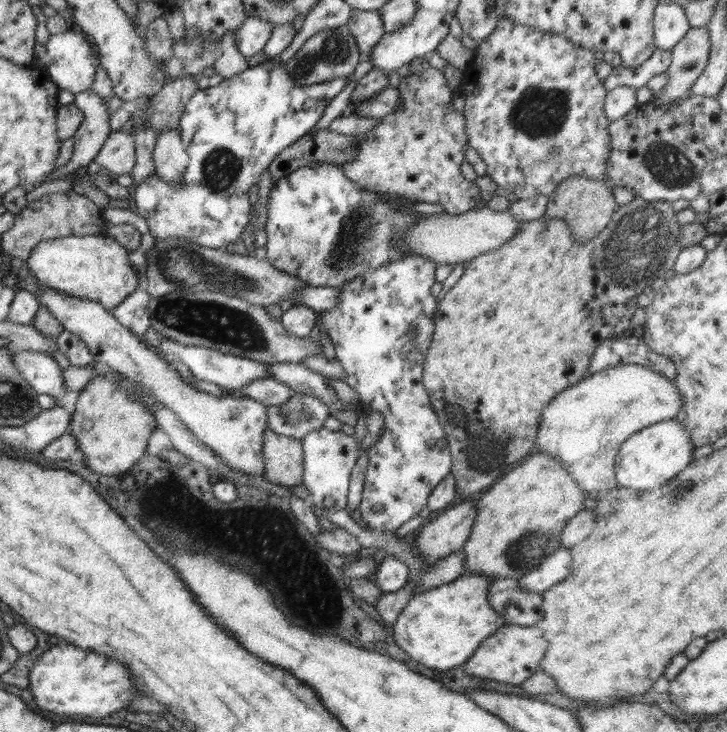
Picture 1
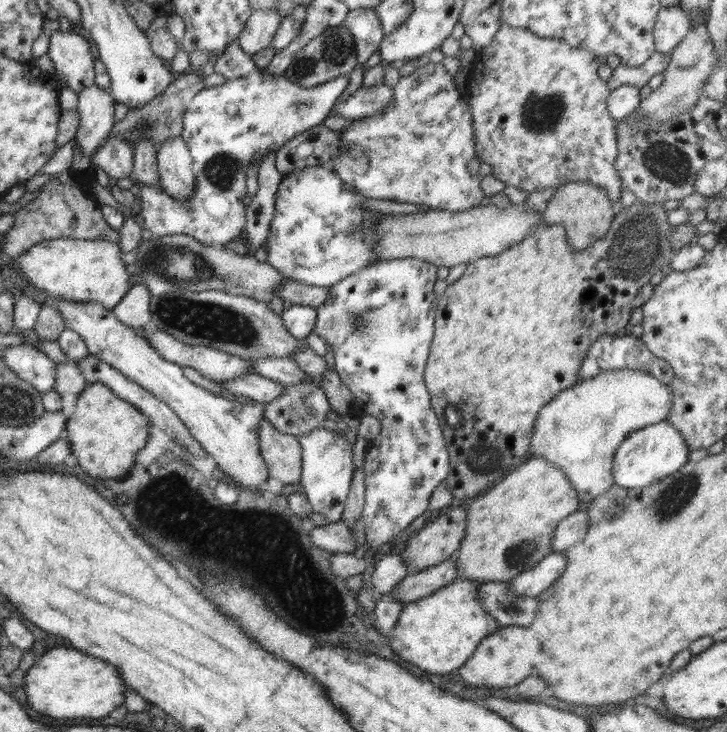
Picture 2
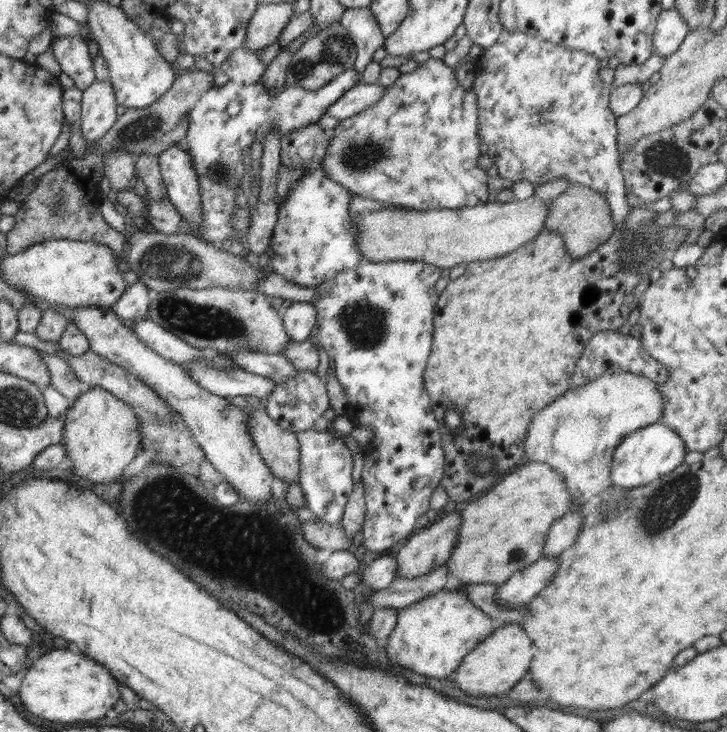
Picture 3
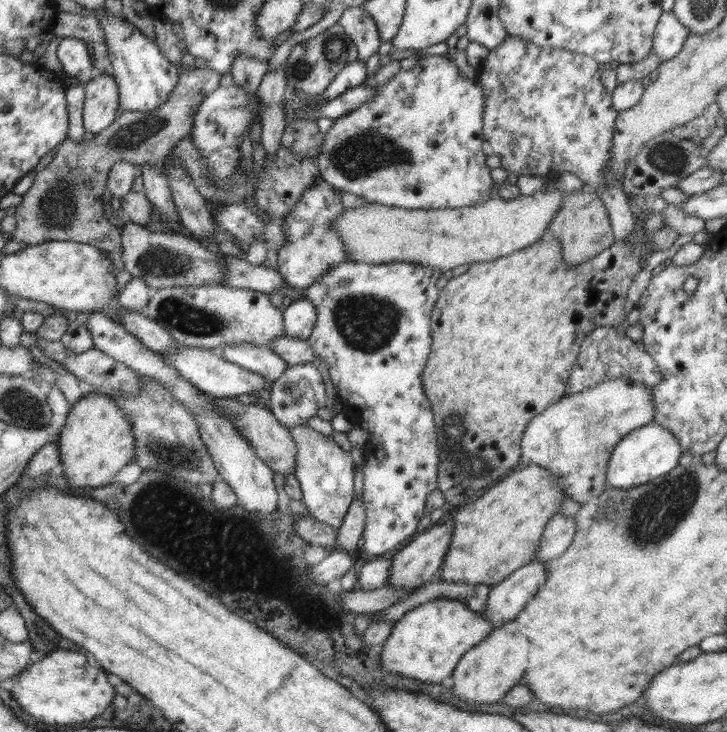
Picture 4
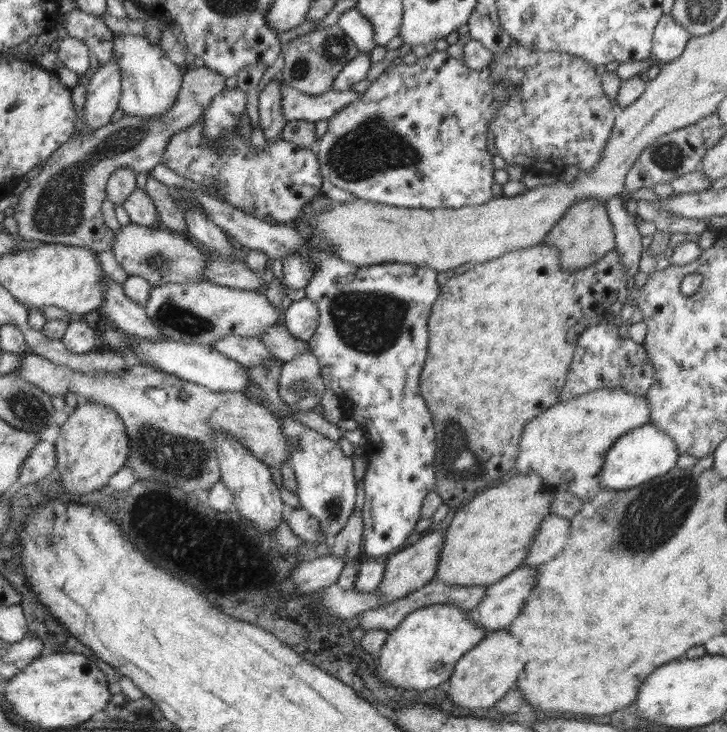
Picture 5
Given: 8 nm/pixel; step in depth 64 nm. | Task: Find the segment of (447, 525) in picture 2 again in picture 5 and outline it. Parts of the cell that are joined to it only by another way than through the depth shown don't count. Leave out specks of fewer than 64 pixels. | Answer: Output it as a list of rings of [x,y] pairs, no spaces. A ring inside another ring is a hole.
[[[439,529],[427,535],[424,534],[415,544],[383,559],[385,561],[384,576],[378,588],[383,600],[381,605],[390,604],[397,598],[405,597],[430,582],[435,577],[443,544],[445,544],[445,530]]]

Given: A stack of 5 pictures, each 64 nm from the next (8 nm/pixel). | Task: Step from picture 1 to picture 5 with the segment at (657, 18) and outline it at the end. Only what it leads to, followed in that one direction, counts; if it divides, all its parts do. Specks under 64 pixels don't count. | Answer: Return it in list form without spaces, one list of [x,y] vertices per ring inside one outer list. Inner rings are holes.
[[[663,14],[654,30],[652,57],[658,64],[672,62],[672,59],[678,58],[682,54],[690,38],[688,32],[674,22],[671,14]]]

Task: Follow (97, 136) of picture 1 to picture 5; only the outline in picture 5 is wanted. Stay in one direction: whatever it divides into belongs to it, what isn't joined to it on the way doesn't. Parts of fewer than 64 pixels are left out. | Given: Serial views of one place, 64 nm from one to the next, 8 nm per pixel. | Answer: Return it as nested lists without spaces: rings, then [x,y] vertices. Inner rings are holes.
[[[111,58],[86,84],[86,100],[83,115],[92,130],[98,130],[110,123],[112,114],[119,109],[121,97],[121,67],[117,58]]]

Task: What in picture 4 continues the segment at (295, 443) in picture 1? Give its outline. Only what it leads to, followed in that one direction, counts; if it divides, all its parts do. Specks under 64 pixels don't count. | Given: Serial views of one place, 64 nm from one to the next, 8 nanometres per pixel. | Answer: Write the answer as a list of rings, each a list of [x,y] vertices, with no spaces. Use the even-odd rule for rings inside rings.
[[[204,394],[204,396],[210,398],[214,414],[220,415],[223,419],[228,419],[234,425],[234,430],[252,446],[256,454],[274,472],[280,472],[285,476],[295,472],[296,444],[294,444],[290,432],[276,420],[265,402],[257,404],[257,406],[253,404],[243,406],[234,397],[212,397],[208,394]]]

